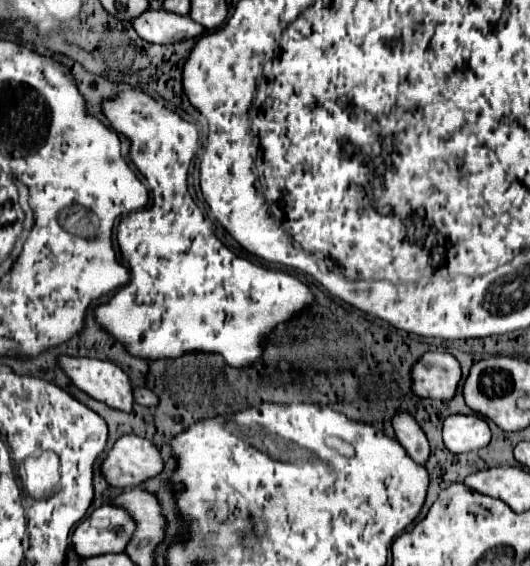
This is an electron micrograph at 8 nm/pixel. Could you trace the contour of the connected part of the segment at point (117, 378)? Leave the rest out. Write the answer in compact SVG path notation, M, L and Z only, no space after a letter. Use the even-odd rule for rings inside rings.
M61 357L61 369L93 399L121 411L131 411L133 387L129 377L113 363L87 357Z

